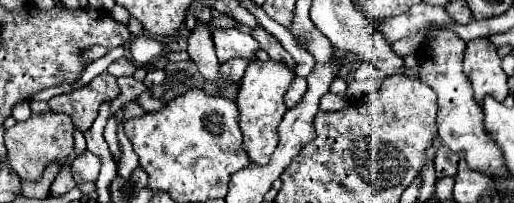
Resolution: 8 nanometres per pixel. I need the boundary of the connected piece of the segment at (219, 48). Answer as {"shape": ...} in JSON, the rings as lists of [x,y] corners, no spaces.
{"shape":[[[216,28],[212,30],[212,40],[220,62],[226,62],[236,56],[254,60],[254,52],[258,50],[258,42],[250,34],[244,34],[236,28]]]}

